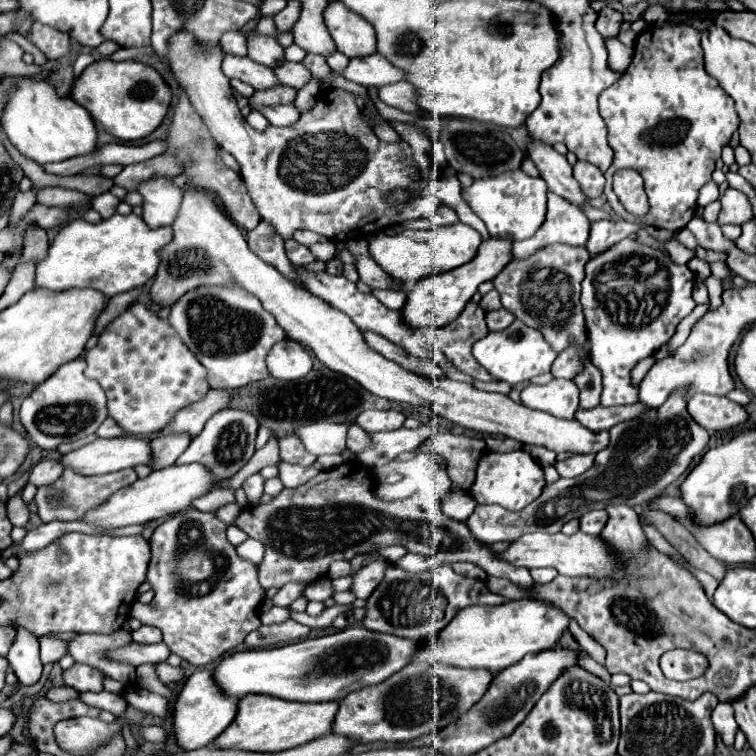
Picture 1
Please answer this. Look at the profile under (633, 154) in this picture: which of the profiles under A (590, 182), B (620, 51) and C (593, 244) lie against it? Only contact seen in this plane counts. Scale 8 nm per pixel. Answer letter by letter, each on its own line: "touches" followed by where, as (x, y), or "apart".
A: touches (604, 183)
B: touches (631, 61)
C: touches (630, 221)

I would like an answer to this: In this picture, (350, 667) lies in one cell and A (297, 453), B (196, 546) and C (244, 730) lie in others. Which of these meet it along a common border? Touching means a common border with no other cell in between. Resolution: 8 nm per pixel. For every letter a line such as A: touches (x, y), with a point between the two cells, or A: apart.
A: apart
B: touches (225, 655)
C: touches (288, 700)

